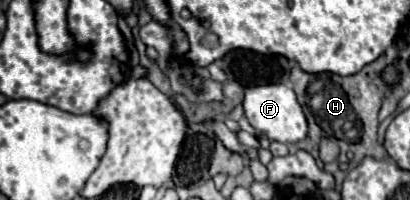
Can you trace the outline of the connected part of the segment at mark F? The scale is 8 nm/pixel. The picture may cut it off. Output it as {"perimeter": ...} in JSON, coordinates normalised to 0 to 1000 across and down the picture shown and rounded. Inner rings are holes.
{"perimeter":[[[651,420],[651,430],[602,440],[593,540],[598,540],[598,580],[602,580],[607,620],[627,660],[646,670],[656,700],[705,720],[705,710],[729,710],[749,680],[754,630],[749,630],[749,590],[739,570],[739,540],[724,510],[720,460],[695,420]]]}

